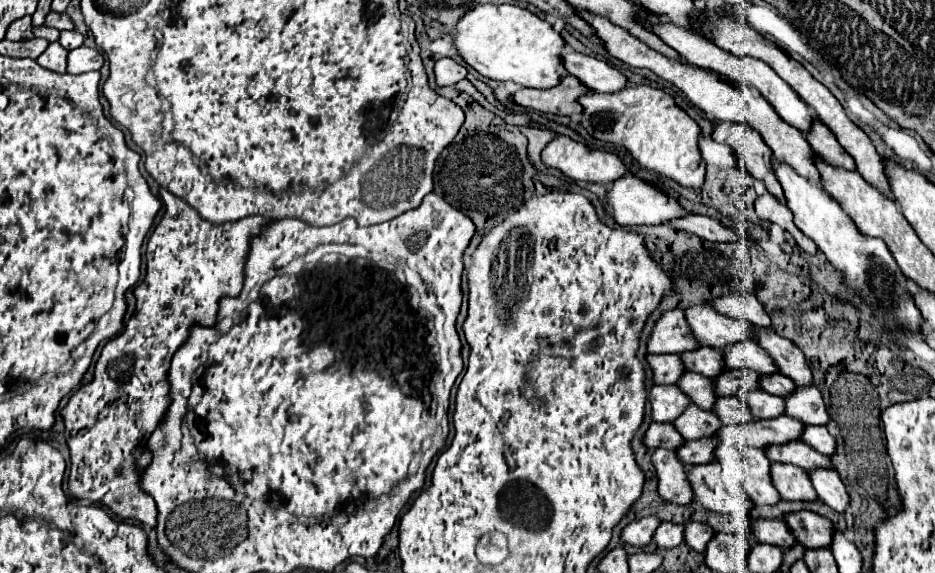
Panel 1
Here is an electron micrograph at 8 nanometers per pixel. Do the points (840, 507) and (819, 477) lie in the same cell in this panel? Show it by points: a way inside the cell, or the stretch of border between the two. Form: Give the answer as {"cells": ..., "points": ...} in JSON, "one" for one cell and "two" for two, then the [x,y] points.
{"cells":"one","points":[[831,489]]}

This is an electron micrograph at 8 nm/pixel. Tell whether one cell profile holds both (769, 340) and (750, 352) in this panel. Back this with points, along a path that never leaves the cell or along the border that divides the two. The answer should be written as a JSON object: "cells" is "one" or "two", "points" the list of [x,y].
{"cells":"two","points":[[757,341],[766,352],[770,353],[774,362],[778,365],[779,371]]}

